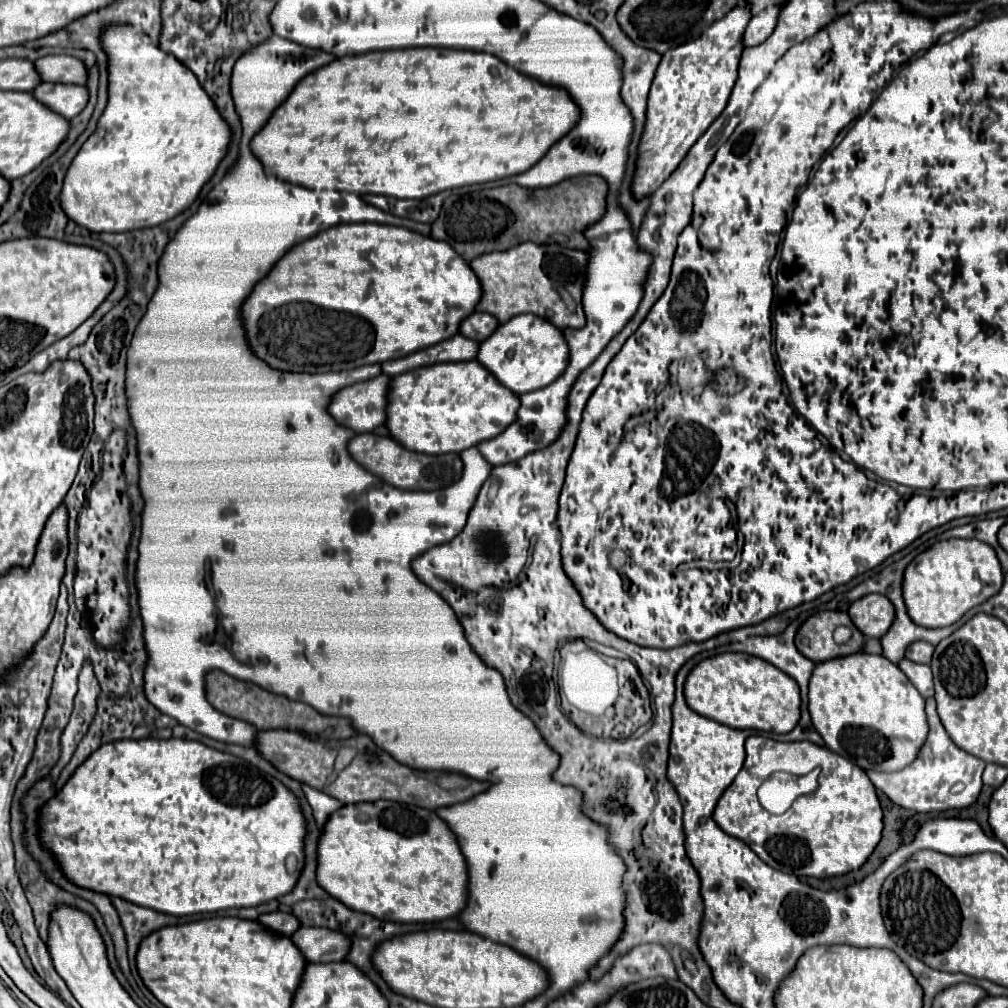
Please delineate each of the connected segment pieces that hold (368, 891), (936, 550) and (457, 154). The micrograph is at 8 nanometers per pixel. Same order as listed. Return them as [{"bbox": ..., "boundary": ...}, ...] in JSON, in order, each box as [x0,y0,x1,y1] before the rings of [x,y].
[{"bbox":[317,800,469,922],"boundary":[[[389,800],[347,804],[331,814],[319,840],[317,882],[349,908],[395,922],[441,922],[461,914],[469,900],[467,862],[449,824],[431,810]]]},{"bbox":[903,538,1001,628],"boundary":[[[951,538],[933,544],[907,566],[903,576],[903,598],[915,624],[941,628],[955,624],[967,610],[995,596],[1001,586],[1001,564],[989,544],[981,540]]]},{"bbox":[251,48,581,198],"boundary":[[[449,48],[383,50],[383,52],[367,52],[367,54],[337,58],[335,62],[305,76],[295,86],[295,90],[289,94],[289,98],[273,112],[273,116],[261,128],[261,132],[251,140],[251,150],[271,172],[275,172],[277,178],[283,178],[287,182],[307,186],[313,190],[345,190],[345,192],[355,192],[361,196],[371,194],[369,190],[405,190],[405,194],[399,194],[399,192],[373,192],[373,194],[391,196],[391,198],[427,198],[431,194],[437,194],[437,192],[443,192],[455,186],[511,178],[511,176],[517,176],[529,170],[549,152],[549,148],[555,142],[559,142],[567,132],[571,132],[571,128],[577,126],[579,118],[581,118],[581,110],[565,88],[549,86],[535,78],[523,76],[515,72],[511,66],[499,62],[497,56],[491,56],[487,52],[449,50]]]}]

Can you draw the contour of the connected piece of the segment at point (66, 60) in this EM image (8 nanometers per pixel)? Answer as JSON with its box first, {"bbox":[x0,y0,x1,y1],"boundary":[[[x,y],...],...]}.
{"bbox":[35,56,89,84],"boundary":[[[45,56],[35,62],[35,68],[43,82],[85,84],[89,74],[85,64],[75,56]]]}

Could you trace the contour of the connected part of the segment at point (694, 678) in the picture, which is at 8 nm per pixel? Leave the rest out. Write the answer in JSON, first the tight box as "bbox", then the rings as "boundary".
{"bbox":[685,652,801,734],"boundary":[[[725,652],[699,662],[687,676],[685,700],[701,716],[731,728],[787,734],[801,718],[801,690],[795,680],[765,660],[737,652]]]}

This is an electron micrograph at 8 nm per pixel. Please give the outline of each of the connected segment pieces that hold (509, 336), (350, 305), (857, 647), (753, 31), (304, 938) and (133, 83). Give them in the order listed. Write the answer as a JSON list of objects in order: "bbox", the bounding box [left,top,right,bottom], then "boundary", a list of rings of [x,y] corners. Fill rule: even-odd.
[{"bbox":[477,314,569,394],"boundary":[[[521,314],[501,324],[493,336],[489,336],[477,354],[477,360],[489,368],[489,372],[515,394],[527,394],[531,390],[545,388],[551,380],[557,380],[565,372],[569,360],[569,346],[559,328],[551,322],[535,316]]]},{"bbox":[243,224,481,372],"boundary":[[[339,224],[335,228],[323,230],[317,236],[305,240],[303,244],[297,244],[275,264],[275,268],[269,272],[265,280],[261,280],[251,296],[243,304],[243,322],[247,330],[247,340],[251,350],[269,366],[287,370],[287,372],[337,372],[337,370],[351,370],[359,368],[361,364],[381,364],[399,356],[407,356],[411,352],[417,352],[419,348],[427,348],[431,344],[443,342],[459,332],[459,324],[473,312],[475,304],[481,298],[481,284],[475,276],[473,268],[467,260],[463,260],[449,244],[443,244],[443,240],[433,240],[429,236],[423,236],[419,232],[411,232],[401,226],[389,226],[389,224]]]},{"bbox":[795,612,865,664],"boundary":[[[817,612],[809,620],[805,620],[805,624],[799,628],[795,644],[803,656],[807,656],[809,660],[819,664],[819,662],[833,660],[837,656],[863,652],[865,636],[853,626],[847,612]],[[839,624],[853,628],[853,638],[843,646],[837,646],[833,642],[833,630]]]},{"bbox":[743,4,785,46],"boundary":[[[777,4],[777,6],[769,6],[765,8],[763,12],[759,12],[757,16],[751,18],[749,26],[747,26],[747,32],[743,36],[743,42],[745,46],[755,46],[755,44],[761,44],[767,36],[771,36],[775,24],[777,24],[777,18],[779,18],[779,12],[783,10],[785,4]]]},{"bbox":[291,928,351,962],"boundary":[[[299,928],[291,940],[299,946],[307,962],[331,962],[345,960],[351,950],[351,940],[343,932],[331,928]]]},{"bbox":[61,26,231,232],"boundary":[[[113,26],[103,32],[101,40],[103,40],[103,48],[105,48],[107,56],[111,56],[109,58],[109,104],[107,104],[103,116],[99,118],[97,130],[81,146],[79,154],[75,156],[75,160],[69,166],[69,172],[65,174],[65,182],[63,182],[63,190],[61,190],[61,206],[71,220],[89,228],[91,232],[129,232],[129,230],[137,230],[137,228],[151,228],[151,226],[157,226],[157,224],[163,224],[163,222],[175,218],[177,214],[181,214],[195,202],[199,190],[209,182],[209,178],[215,174],[217,166],[225,158],[229,142],[231,142],[231,132],[227,132],[227,124],[223,124],[223,116],[219,116],[219,110],[215,108],[215,104],[207,96],[207,92],[203,92],[195,74],[189,68],[185,68],[175,56],[157,48],[145,34],[133,30],[131,26],[129,28]]]}]

